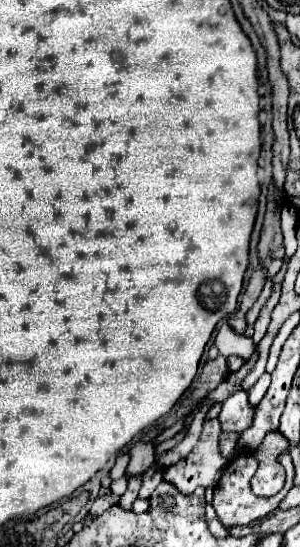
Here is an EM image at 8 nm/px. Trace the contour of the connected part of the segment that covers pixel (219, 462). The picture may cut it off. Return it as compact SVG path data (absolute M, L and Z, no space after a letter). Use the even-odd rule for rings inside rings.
M206 419L196 447L180 459L180 465L176 463L162 471L164 481L178 487L184 495L190 495L196 487L214 487L222 477L222 467L226 465L226 459L218 449L218 433L218 419Z

